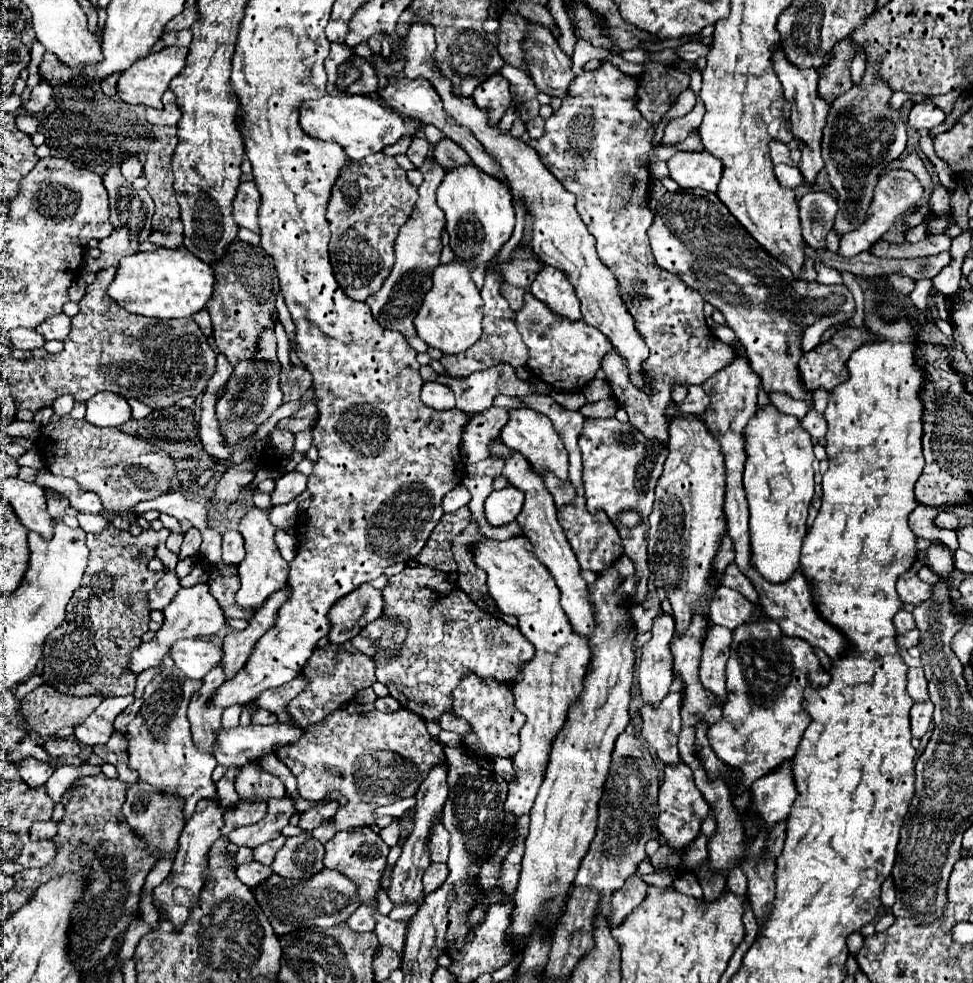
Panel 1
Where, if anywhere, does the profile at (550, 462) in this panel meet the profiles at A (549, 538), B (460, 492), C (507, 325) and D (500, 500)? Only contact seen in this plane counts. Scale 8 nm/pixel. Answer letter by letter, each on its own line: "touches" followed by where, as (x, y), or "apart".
A: touches (522, 456)
B: apart
C: apart
D: apart

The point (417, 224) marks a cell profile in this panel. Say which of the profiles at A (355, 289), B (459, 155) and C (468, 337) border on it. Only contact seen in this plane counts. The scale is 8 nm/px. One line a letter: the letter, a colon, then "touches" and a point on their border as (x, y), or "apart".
A: touches (393, 247)
B: touches (438, 162)
C: touches (422, 300)

